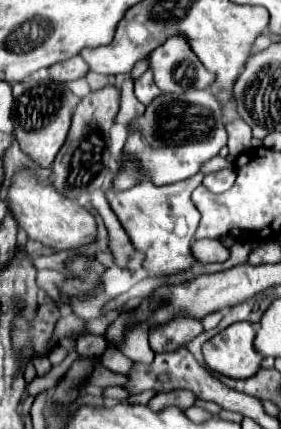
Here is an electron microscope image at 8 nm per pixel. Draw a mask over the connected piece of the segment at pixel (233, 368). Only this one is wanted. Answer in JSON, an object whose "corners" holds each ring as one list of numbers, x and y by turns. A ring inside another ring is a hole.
{"corners":[[235,322,215,334,201,348,209,370,229,378,249,378,259,370,261,356,253,346,255,330,249,322]]}

